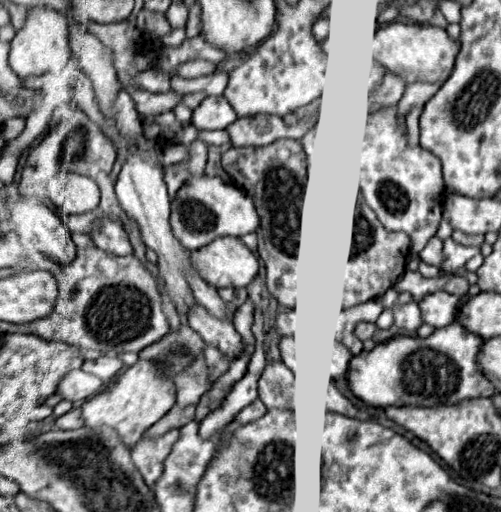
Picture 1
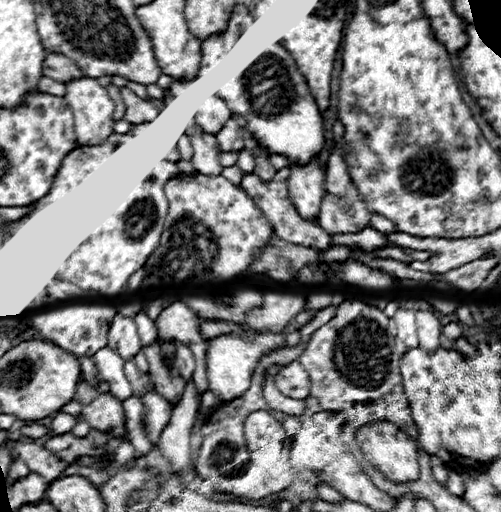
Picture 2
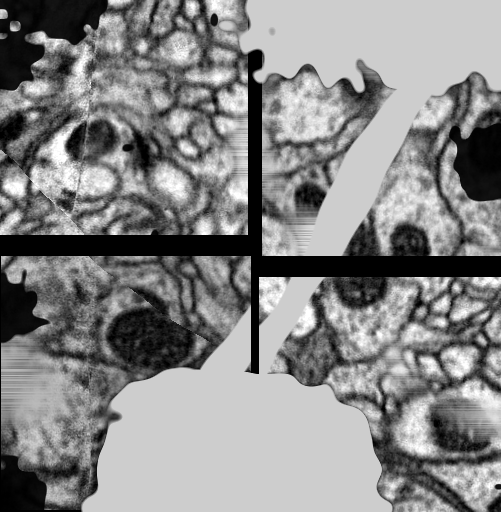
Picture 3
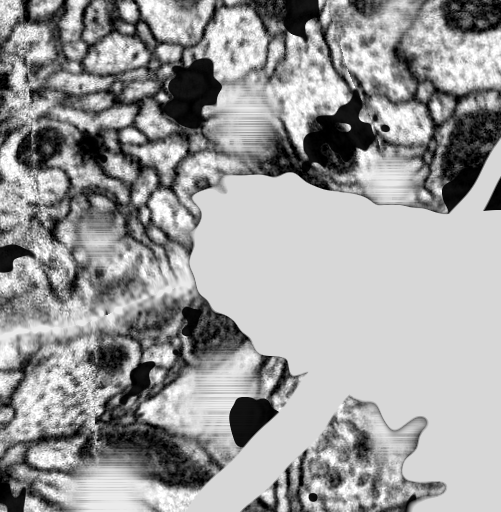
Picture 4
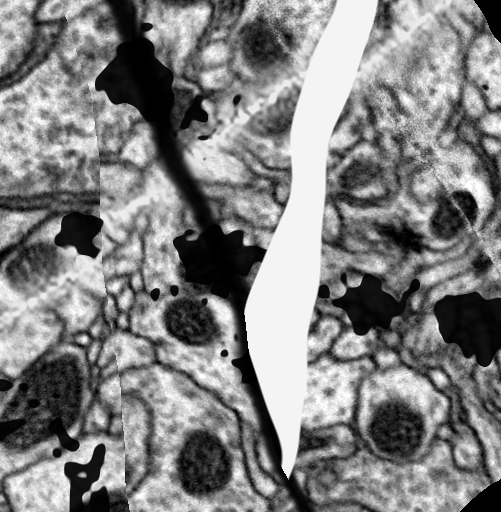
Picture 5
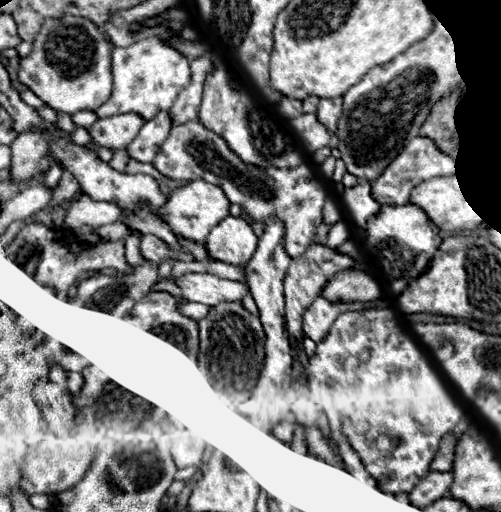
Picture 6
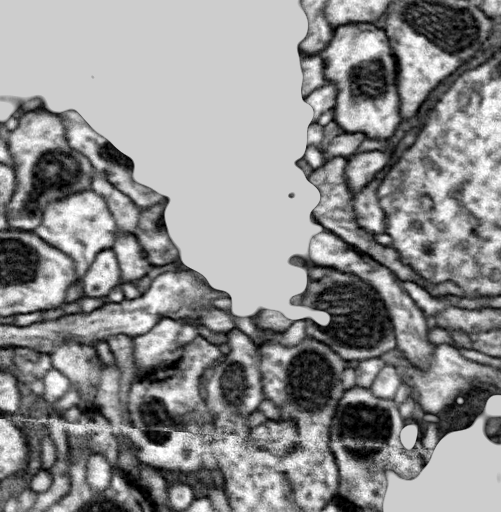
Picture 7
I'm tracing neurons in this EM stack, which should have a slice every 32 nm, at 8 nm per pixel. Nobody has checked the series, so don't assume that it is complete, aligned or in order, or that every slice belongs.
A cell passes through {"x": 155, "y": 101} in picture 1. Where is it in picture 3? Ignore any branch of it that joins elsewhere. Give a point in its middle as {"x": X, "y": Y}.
{"x": 160, "y": 98}

